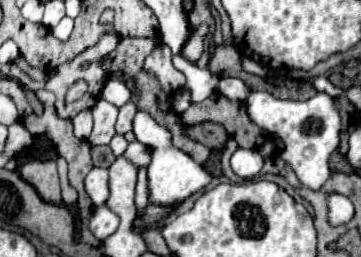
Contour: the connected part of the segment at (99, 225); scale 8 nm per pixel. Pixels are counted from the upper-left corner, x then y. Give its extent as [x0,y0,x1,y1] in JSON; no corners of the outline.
[90,206,118,240]

